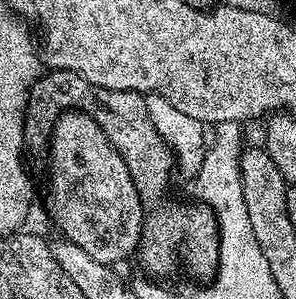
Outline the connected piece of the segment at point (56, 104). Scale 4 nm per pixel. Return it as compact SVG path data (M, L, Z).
M49 69L47 72L41 73L40 79L33 84L27 101L24 103L24 150L27 153L30 152L34 157L40 159L47 155L54 124L61 113L66 110L80 110L86 116L93 118L102 128L102 132L106 132L106 140L110 140L110 144L114 144L118 156L122 156L122 160L126 160L126 168L130 168L134 188L138 188L138 196L146 211L138 247L140 266L145 270L141 271L153 279L164 280L167 274L172 274L179 268L181 262L190 277L204 278L200 280L211 279L215 275L216 269L220 267L220 229L216 213L196 200L184 203L171 202L170 199L164 198L168 194L168 181L172 178L172 170L174 174L174 155L172 147L162 140L158 128L154 128L154 124L146 112L144 95L133 90L102 88L90 84L90 80L86 80L74 72Z

